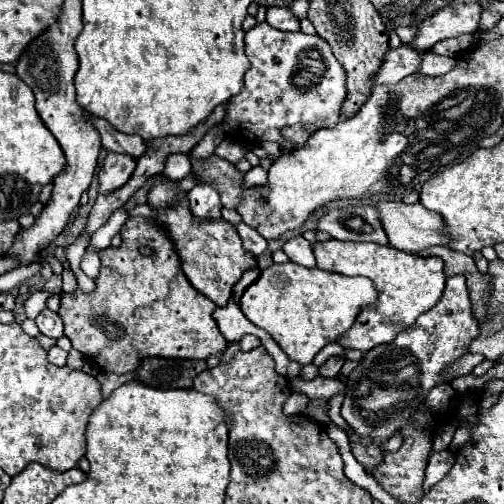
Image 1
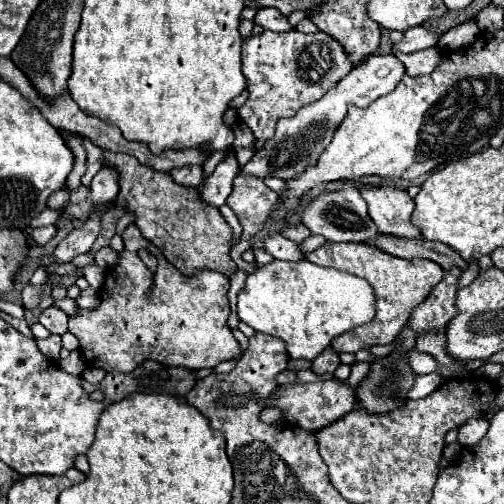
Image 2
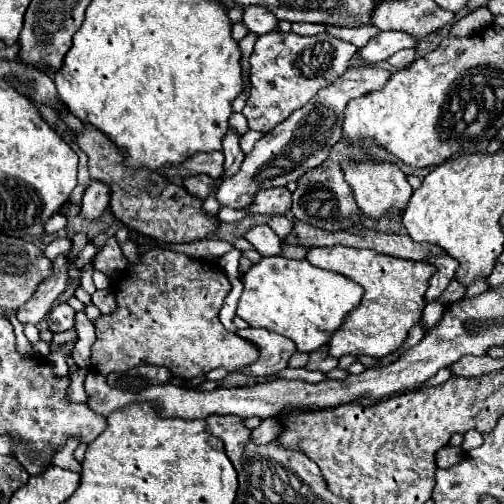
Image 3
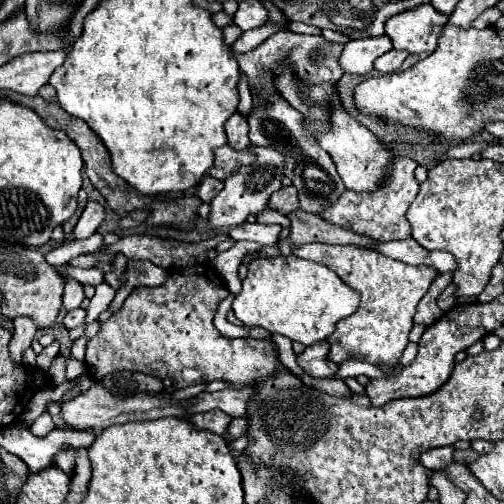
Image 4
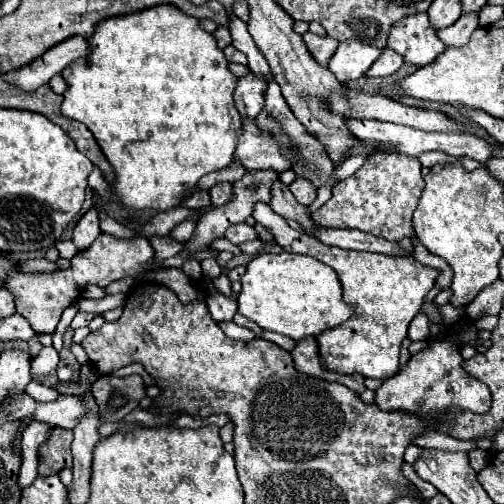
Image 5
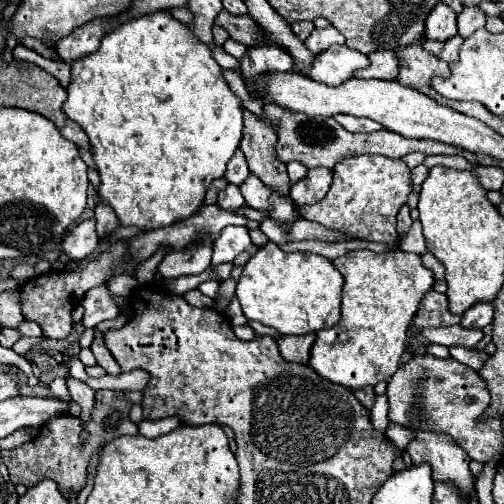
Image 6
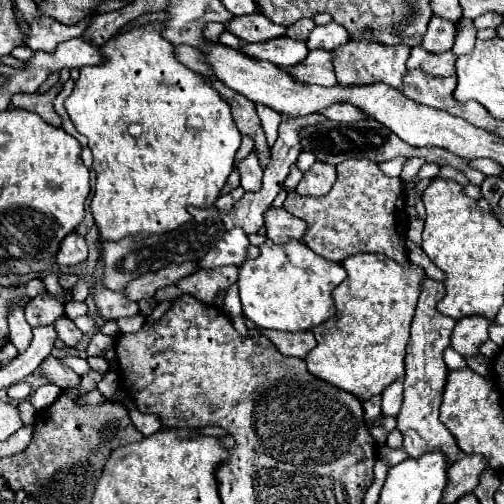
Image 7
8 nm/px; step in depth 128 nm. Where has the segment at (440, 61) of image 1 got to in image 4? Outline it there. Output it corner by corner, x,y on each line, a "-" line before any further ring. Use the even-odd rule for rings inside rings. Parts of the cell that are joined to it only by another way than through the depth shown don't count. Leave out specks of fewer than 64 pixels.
390,50
386,54
382,54
376,62
374,62
374,70
380,72
380,74
392,74
400,68
400,64
406,60
408,52
396,52
396,50

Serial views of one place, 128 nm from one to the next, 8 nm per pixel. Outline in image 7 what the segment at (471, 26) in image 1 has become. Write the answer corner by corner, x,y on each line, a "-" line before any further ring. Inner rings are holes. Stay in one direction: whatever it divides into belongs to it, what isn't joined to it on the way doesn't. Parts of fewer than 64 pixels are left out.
312,50
308,54
308,60
282,68
286,74
290,74
294,80
302,84
318,84
318,86
334,86
336,76
334,76
334,66
328,50

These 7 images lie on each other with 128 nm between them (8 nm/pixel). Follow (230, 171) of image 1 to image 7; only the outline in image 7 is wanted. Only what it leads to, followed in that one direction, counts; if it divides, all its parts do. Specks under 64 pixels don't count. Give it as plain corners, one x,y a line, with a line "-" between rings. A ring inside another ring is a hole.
314,162
314,166
308,172
304,172
304,178
296,186
296,192
304,196
322,196
330,192
334,182
336,182
336,166
326,162

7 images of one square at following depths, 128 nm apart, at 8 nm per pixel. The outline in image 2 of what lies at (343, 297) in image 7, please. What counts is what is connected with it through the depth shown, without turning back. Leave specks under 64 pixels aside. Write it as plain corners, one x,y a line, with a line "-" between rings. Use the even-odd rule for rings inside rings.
328,242
326,246
306,254
306,260
318,266
334,266
336,270
356,274
370,282
376,294
376,316
372,322
366,322
354,330
344,332
342,336
332,340
332,350
336,354
342,352
358,352
362,348
372,348
376,344
390,344
398,336
398,332
408,324
414,308
428,296
428,292
442,280
444,270
432,260
404,260
394,258
374,246
368,244
352,244
352,242

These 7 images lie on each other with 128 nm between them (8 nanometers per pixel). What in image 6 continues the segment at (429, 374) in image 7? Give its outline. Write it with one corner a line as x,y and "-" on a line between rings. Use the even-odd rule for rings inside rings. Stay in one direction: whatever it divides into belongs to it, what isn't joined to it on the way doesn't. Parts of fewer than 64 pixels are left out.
428,290
412,320
410,336
418,336
426,328
442,328
442,326
460,324
460,318
462,316
448,312
448,300
444,294
438,294
436,290
-
412,428
414,438
406,446
406,452
412,458
412,464
430,462
436,482
456,482
460,490
466,496
474,494
472,486
472,474
468,468
470,458
462,452
462,448
452,440
452,436
424,430
424,428

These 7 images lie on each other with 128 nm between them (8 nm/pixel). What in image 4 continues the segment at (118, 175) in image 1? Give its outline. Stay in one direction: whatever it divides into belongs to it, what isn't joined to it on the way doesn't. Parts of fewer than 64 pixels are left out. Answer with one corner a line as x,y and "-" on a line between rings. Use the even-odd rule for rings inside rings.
90,200
88,206
84,208
78,224
74,226
72,238
76,238
76,240
86,240
86,238
90,238
90,236
98,230
98,226
102,224
102,220
104,220
104,208
102,208
98,202

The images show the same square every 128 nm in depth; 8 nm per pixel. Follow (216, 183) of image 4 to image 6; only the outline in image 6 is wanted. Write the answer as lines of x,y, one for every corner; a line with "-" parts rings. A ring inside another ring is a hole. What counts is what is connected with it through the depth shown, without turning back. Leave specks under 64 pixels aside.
230,184
228,188
224,188
220,194
218,194
218,204
220,208
242,208
246,202
244,202
244,196
240,194
240,188
236,184

